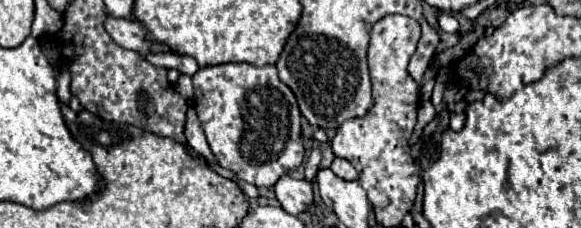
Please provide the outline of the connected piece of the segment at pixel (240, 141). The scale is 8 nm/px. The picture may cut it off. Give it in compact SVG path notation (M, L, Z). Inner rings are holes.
M228 63L228 65L214 65L214 67L204 67L204 69L198 69L196 75L192 77L194 81L194 109L196 109L196 115L198 115L198 121L202 125L202 129L206 131L206 139L208 139L208 145L214 153L214 157L218 159L218 163L224 167L224 169L230 169L236 173L236 177L260 187L272 187L282 175L298 169L302 165L302 159L304 159L304 145L300 141L300 109L298 109L298 103L296 103L296 97L294 93L290 91L288 85L284 85L278 77L278 71L276 71L276 65L264 65L264 67L256 67L256 65L250 65L250 63Z

